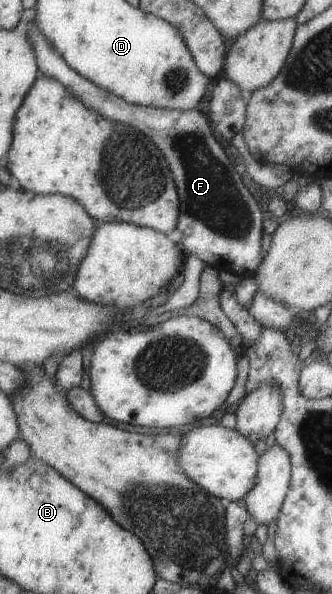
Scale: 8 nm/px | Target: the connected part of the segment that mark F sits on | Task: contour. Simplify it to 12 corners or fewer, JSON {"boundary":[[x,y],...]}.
{"boundary":[[34,21],[40,72],[162,150],[179,245],[256,275],[267,214],[209,115],[126,102],[70,68]]}

